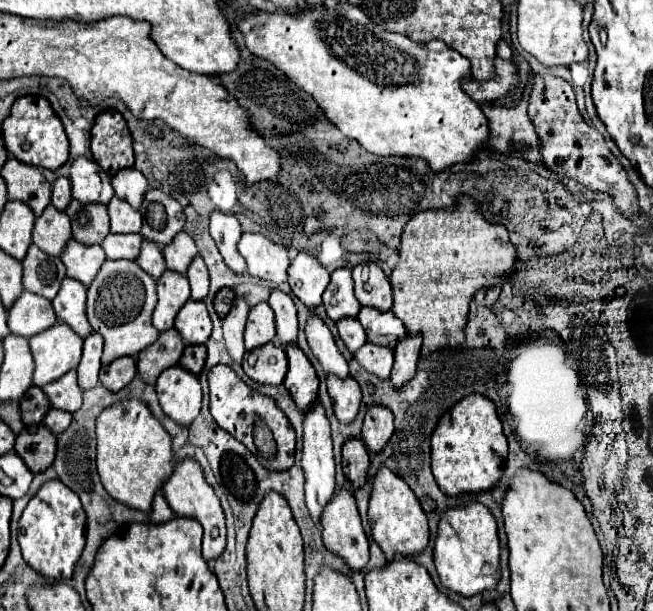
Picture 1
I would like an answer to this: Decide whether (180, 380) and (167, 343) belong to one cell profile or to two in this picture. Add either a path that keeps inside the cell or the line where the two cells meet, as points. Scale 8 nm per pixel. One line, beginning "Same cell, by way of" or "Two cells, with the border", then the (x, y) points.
Two cells, with the border (155, 386), (155, 383), (157, 383), (158, 376), (161, 375), (161, 373), (165, 371), (166, 368), (175, 367), (175, 365), (179, 364)

